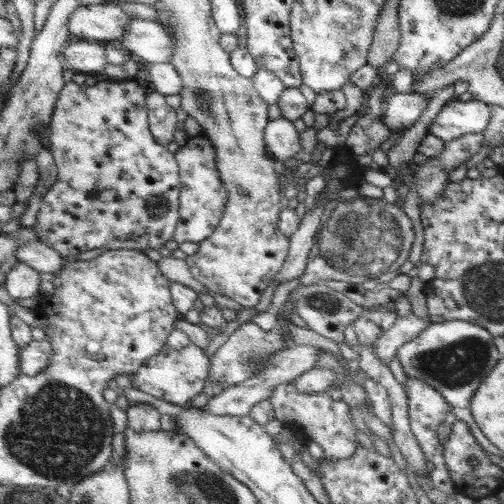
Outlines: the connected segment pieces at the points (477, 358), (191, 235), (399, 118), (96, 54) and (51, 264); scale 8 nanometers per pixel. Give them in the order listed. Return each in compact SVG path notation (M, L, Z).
M462 320L430 324L428 328L424 328L413 339L406 341L406 344L399 346L395 356L398 357L400 366L402 366L406 376L421 380L428 386L435 388L444 397L449 406L458 406L458 408L469 408L471 398L474 396L476 389L501 359L496 345L494 345L494 336L488 333L486 328Z
M200 134L197 137L189 138L188 144L176 153L182 168L183 192L181 196L182 218L174 239L178 243L202 243L204 239L210 238L214 234L215 228L219 226L230 194L223 184L218 169L218 161L216 161L218 153L214 141Z
M398 92L396 94L386 94L383 100L382 114L384 123L390 130L404 132L422 117L422 113L428 105L428 100L429 97L426 94L400 94Z
M73 40L65 49L63 58L74 72L88 75L105 73L109 66L106 48L98 41Z
M25 240L19 246L14 259L24 261L40 272L58 272L58 270L62 271L67 266L64 257L55 248L48 246L42 240L40 242Z

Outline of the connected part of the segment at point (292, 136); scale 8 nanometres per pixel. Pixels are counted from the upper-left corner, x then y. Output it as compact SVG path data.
M284 118L269 121L264 131L265 148L278 160L288 160L301 150L299 134L291 121Z

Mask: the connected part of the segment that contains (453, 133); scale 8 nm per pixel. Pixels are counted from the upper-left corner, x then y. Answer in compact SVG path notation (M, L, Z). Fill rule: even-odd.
M449 101L440 110L429 132L445 143L466 133L483 133L492 116L490 105L476 101Z

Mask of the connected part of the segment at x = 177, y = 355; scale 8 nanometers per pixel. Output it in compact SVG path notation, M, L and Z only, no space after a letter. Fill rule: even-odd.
M192 343L184 350L172 350L169 345L163 348L163 351L154 356L145 364L136 374L132 374L132 382L136 389L143 390L148 394L154 395L159 399L167 400L172 404L184 405L188 402L192 402L196 396L200 396L202 389L204 388L204 381L210 375L211 361L206 355L206 351L200 348L200 345Z

